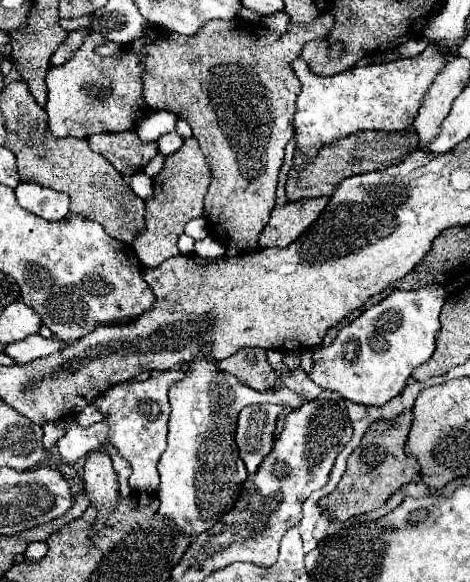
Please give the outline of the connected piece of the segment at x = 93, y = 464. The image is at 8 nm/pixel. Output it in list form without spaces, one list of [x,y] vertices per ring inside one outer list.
[[[103,449],[91,451],[85,459],[85,491],[89,493],[91,503],[99,509],[97,521],[95,521],[95,531],[99,531],[109,515],[109,511],[115,505],[115,499],[119,495],[119,485],[117,485],[117,475],[111,467],[111,457]]]

